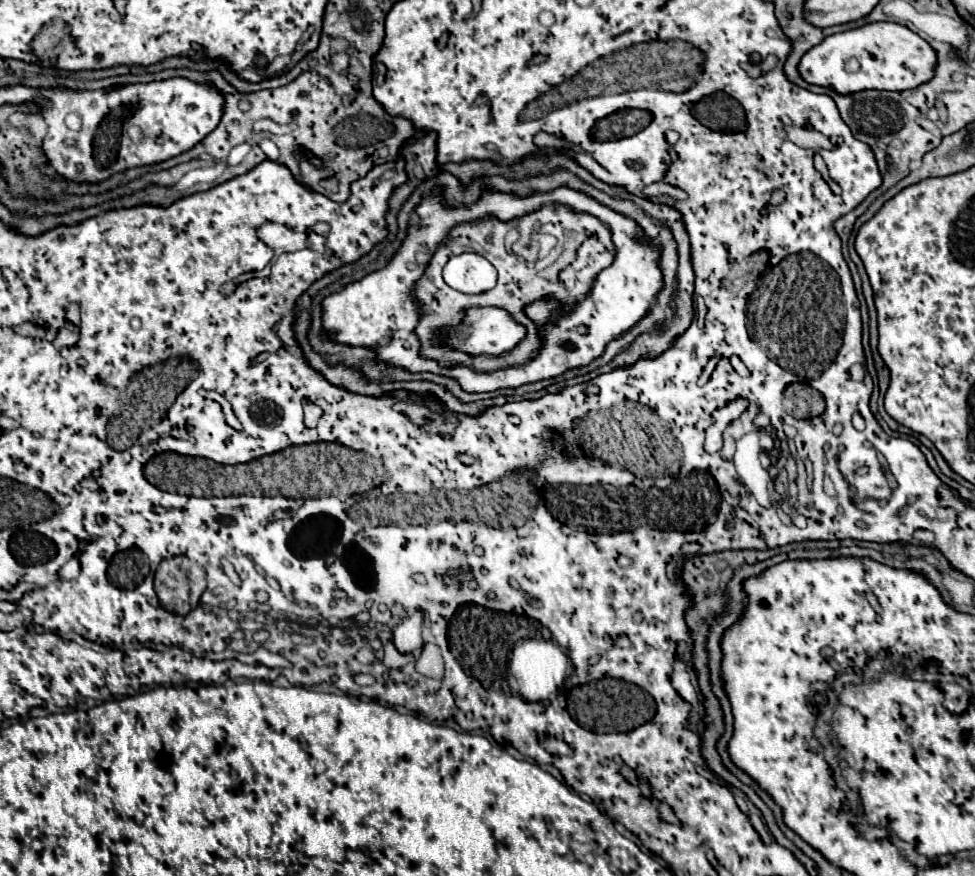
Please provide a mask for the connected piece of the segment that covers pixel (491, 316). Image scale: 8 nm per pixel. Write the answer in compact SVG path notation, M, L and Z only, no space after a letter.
M479 306L477 310L465 310L461 320L465 338L471 340L471 348L455 348L469 356L501 356L513 350L525 336L527 328L513 320L507 310L495 306Z

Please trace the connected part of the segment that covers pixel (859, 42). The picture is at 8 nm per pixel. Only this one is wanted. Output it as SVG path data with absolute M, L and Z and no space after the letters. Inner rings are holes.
M873 22L855 30L827 36L821 44L813 46L799 62L799 72L809 84L833 88L839 94L861 90L909 90L929 82L935 76L937 52L919 34L903 24ZM857 60L859 70L847 70L847 62Z

